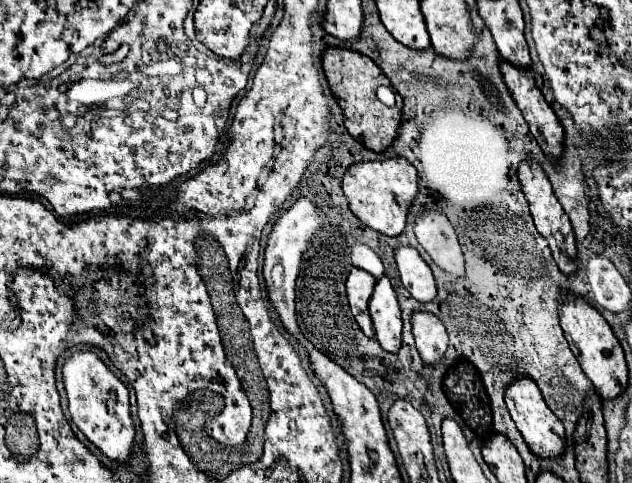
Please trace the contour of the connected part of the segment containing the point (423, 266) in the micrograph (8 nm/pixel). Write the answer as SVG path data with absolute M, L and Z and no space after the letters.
M401 245L395 249L395 261L399 269L401 283L409 289L409 293L419 303L429 303L435 299L435 279L429 269L429 265L421 259L421 255L407 245Z

